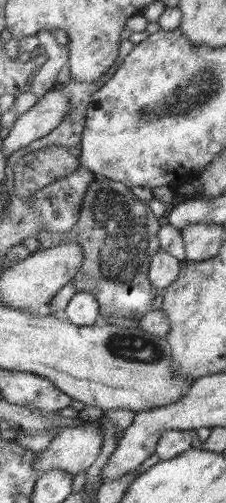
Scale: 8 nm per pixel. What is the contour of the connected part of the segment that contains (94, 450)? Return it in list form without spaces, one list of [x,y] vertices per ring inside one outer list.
[[[99,421],[77,427],[61,427],[50,447],[36,454],[35,469],[41,476],[60,469],[71,477],[87,472],[101,454],[103,432]]]

